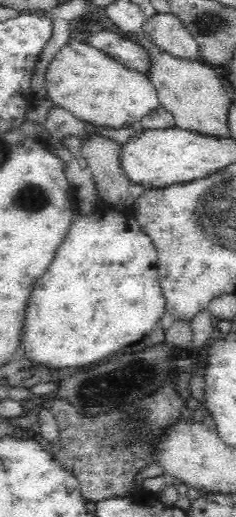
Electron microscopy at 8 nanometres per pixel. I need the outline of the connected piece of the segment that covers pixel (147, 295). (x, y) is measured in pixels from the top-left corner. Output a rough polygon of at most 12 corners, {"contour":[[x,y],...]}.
{"contour":[[75,217],[19,343],[49,369],[143,339],[165,310],[153,244]]}

